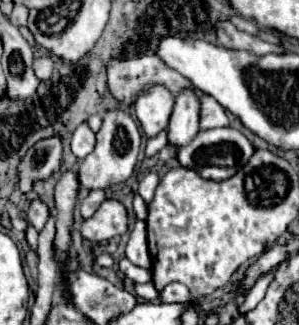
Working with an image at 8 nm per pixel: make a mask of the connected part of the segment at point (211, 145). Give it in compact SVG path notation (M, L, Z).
M213 128L213 130L205 130L199 132L187 146L177 148L177 162L185 168L195 170L203 180L227 180L231 176L235 176L253 156L255 148L251 146L251 142L235 128Z

